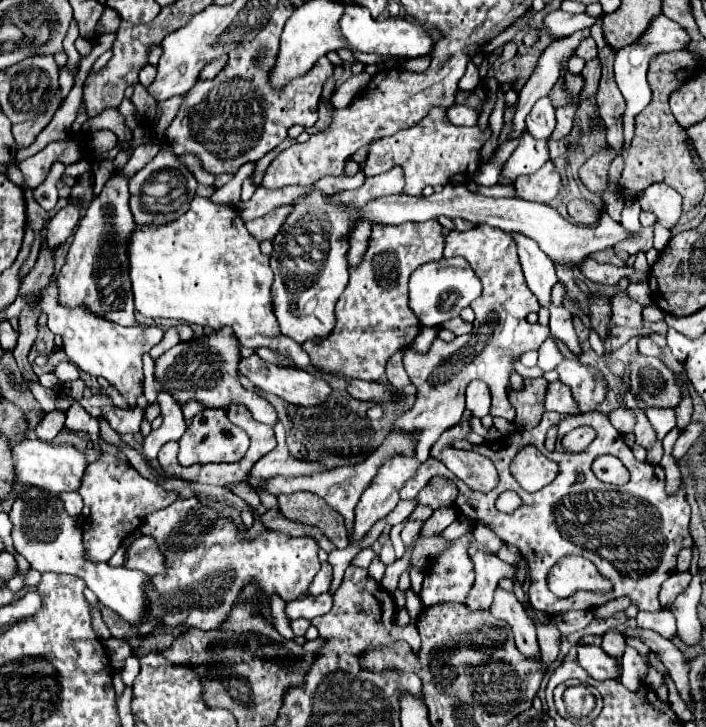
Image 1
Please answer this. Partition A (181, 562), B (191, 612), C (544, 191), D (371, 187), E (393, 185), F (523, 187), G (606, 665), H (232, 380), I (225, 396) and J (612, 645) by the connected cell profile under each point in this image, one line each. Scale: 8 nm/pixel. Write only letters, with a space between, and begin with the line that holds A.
A B
C F
D E
G
H I
J

